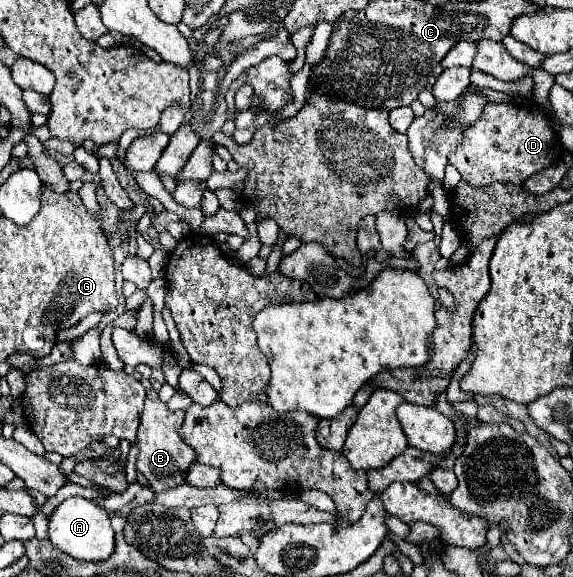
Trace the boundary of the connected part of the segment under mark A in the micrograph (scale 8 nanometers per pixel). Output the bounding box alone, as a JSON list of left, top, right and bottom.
[48,497,114,561]

